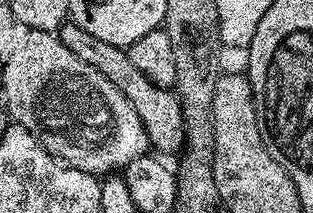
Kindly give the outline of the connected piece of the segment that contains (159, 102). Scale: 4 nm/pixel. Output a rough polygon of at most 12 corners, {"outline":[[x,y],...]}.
{"outline":[[72,21],[57,36],[135,108],[158,154],[182,152],[173,89],[151,83],[126,50]]}

